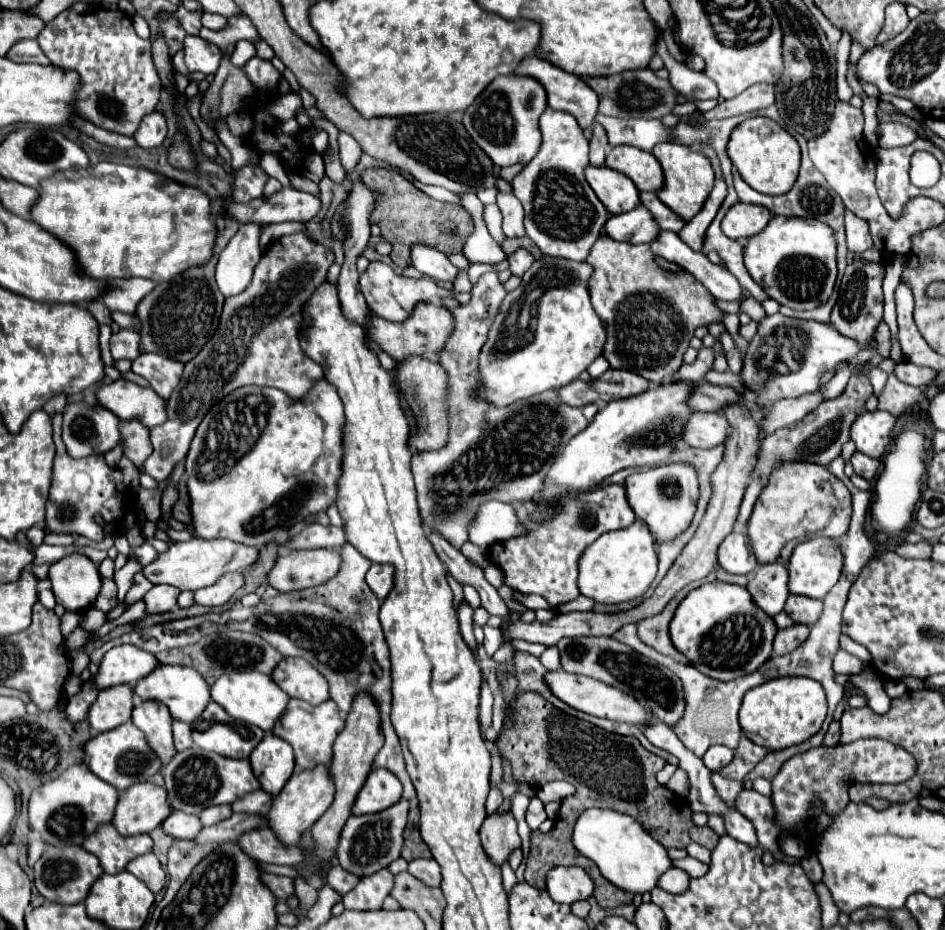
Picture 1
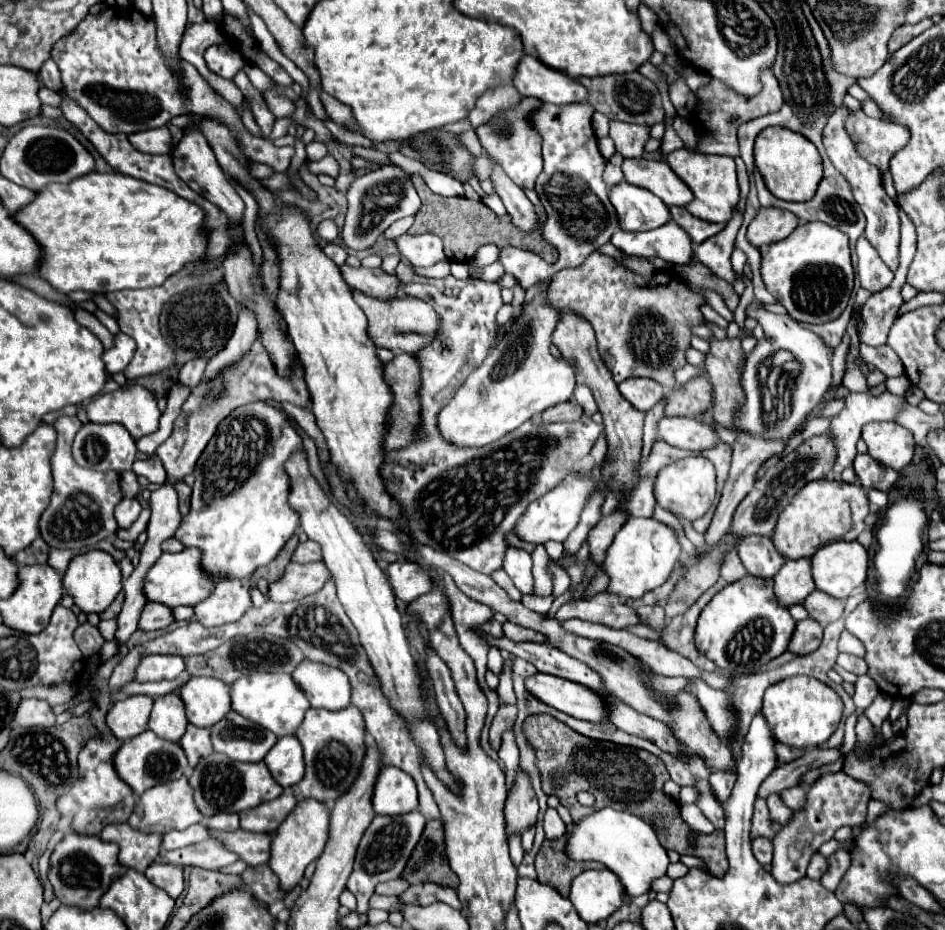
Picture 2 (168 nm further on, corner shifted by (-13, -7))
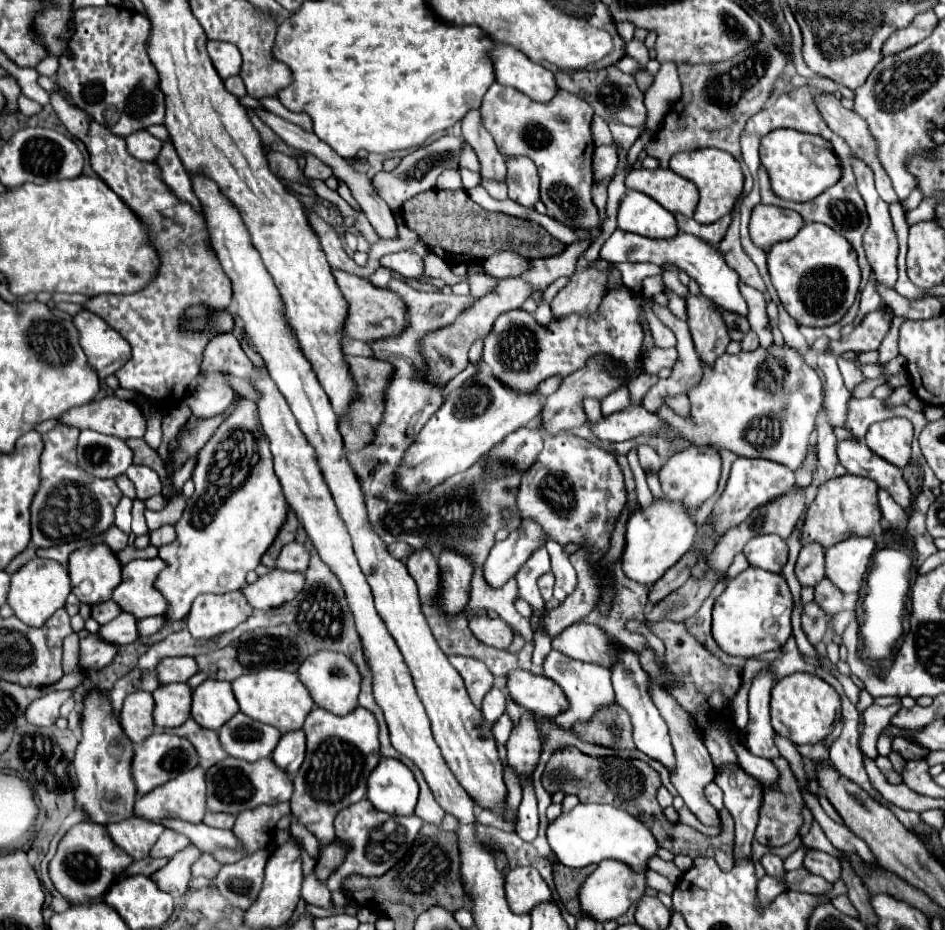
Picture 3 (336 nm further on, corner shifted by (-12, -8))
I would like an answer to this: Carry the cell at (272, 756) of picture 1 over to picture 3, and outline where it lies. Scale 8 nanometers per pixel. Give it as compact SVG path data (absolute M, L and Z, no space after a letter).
M293 730L293 732L283 734L271 758L275 760L275 764L279 768L287 770L289 774L295 774L305 758L305 734L303 734L303 730Z

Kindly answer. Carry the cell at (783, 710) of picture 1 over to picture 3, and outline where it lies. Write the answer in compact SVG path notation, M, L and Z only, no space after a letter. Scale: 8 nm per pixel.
M797 672L781 678L771 692L771 726L789 738L795 746L823 742L841 712L841 698L831 684L809 672Z

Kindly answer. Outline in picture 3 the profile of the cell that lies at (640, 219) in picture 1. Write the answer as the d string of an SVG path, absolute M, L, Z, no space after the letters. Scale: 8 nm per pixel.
M617 228L601 246L601 258L609 260L613 264L619 264L619 262L653 262L657 266L667 264L667 262L675 264L683 272L687 272L691 278L695 278L701 292L707 298L711 298L719 308L735 310L737 314L747 316L747 304L739 290L739 274L727 266L723 254L715 246L703 242L701 238L697 238L693 234L681 232L669 240L651 240L651 238L637 236L633 232L623 232Z

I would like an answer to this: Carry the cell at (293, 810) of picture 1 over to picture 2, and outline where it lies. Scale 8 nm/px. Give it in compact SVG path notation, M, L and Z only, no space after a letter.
M306 797L300 799L296 809L282 821L282 825L276 831L276 837L272 839L272 857L270 857L270 869L278 875L282 889L292 891L302 875L308 863L316 861L328 841L328 829L330 829L330 811L326 803Z

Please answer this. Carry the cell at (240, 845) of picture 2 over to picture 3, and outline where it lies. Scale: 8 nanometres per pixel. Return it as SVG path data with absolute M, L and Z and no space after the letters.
M161 820L161 824L165 828L171 828L171 830L179 832L179 834L187 836L203 852L235 846L235 836L231 834L231 830L219 830L219 828L205 826L203 822L193 824L193 822L185 822L185 820Z

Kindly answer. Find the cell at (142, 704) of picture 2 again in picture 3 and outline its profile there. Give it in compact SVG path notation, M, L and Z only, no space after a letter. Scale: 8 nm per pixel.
M133 692L123 704L123 710L119 716L121 726L135 744L141 744L147 736L153 734L153 728L155 728L153 708L155 708L155 700L151 692Z

